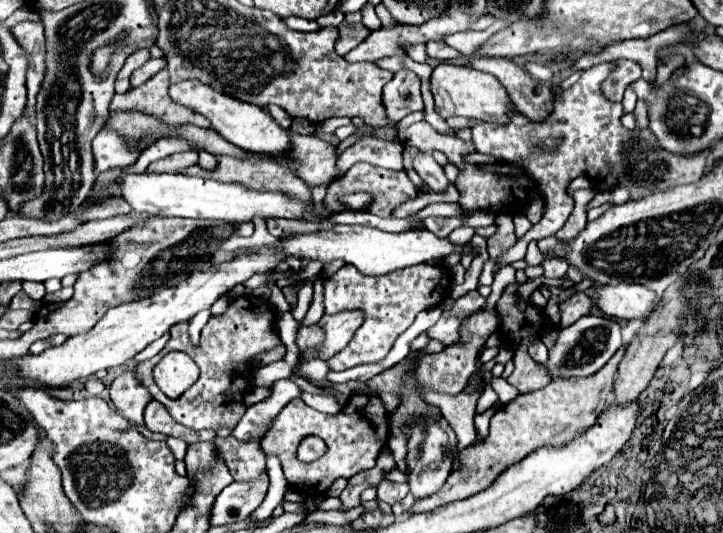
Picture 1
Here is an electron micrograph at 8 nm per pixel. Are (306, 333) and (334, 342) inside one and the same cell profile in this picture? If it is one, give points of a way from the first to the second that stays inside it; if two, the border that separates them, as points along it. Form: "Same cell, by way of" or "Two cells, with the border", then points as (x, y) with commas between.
Two cells, with the border (303, 357), (309, 350), (316, 350), (324, 342), (325, 331), (318, 324)

